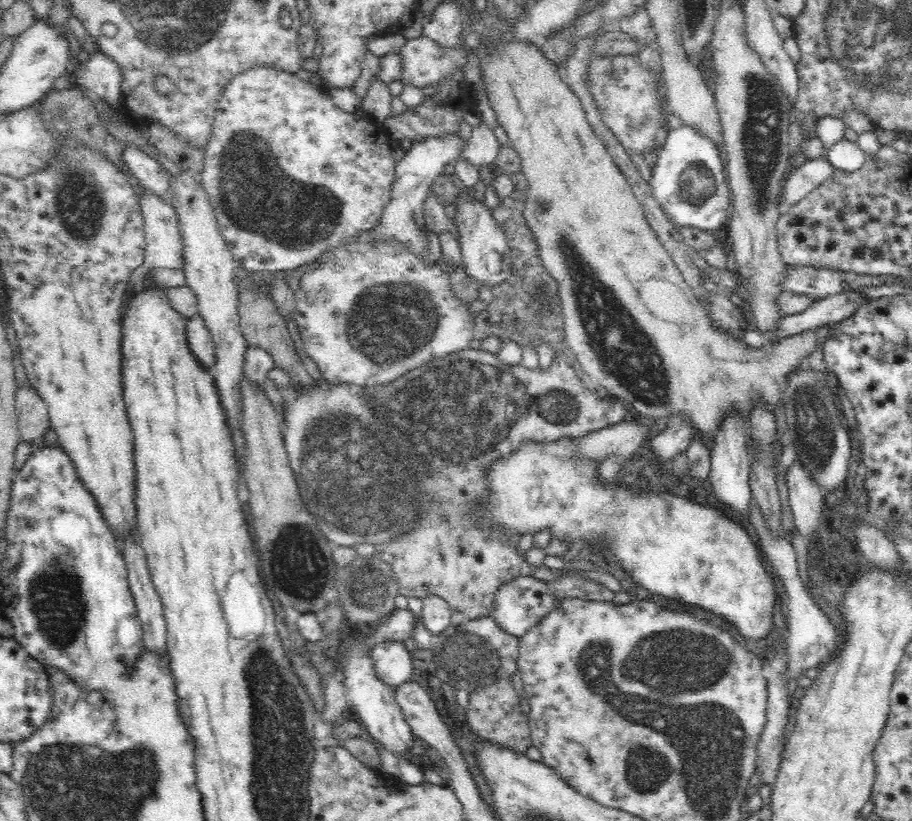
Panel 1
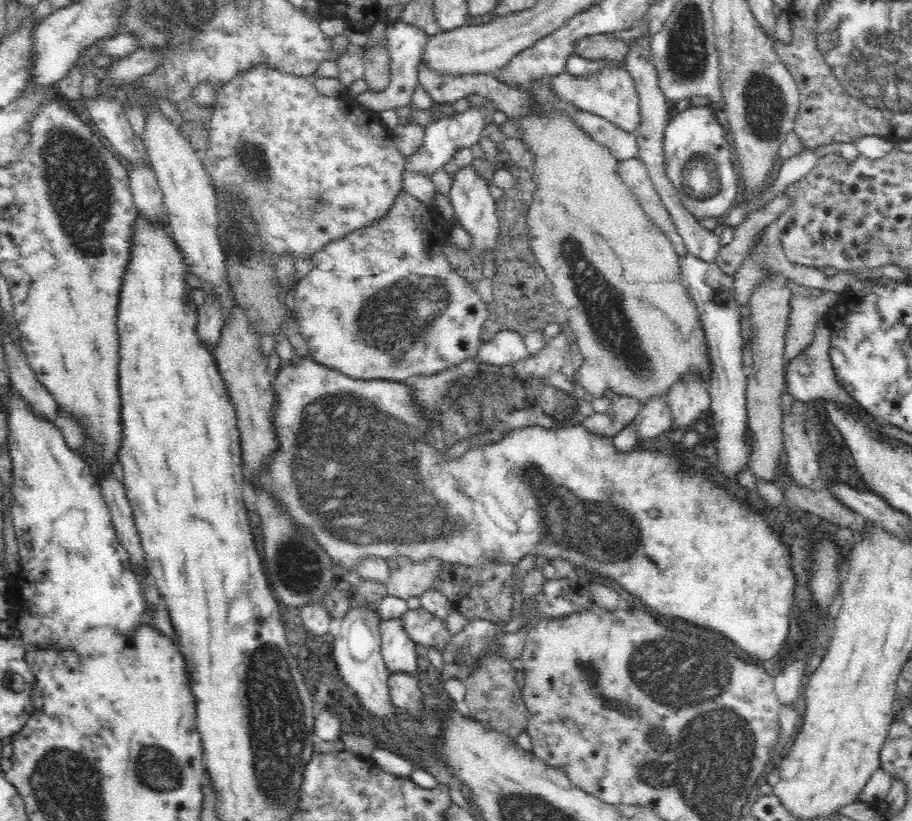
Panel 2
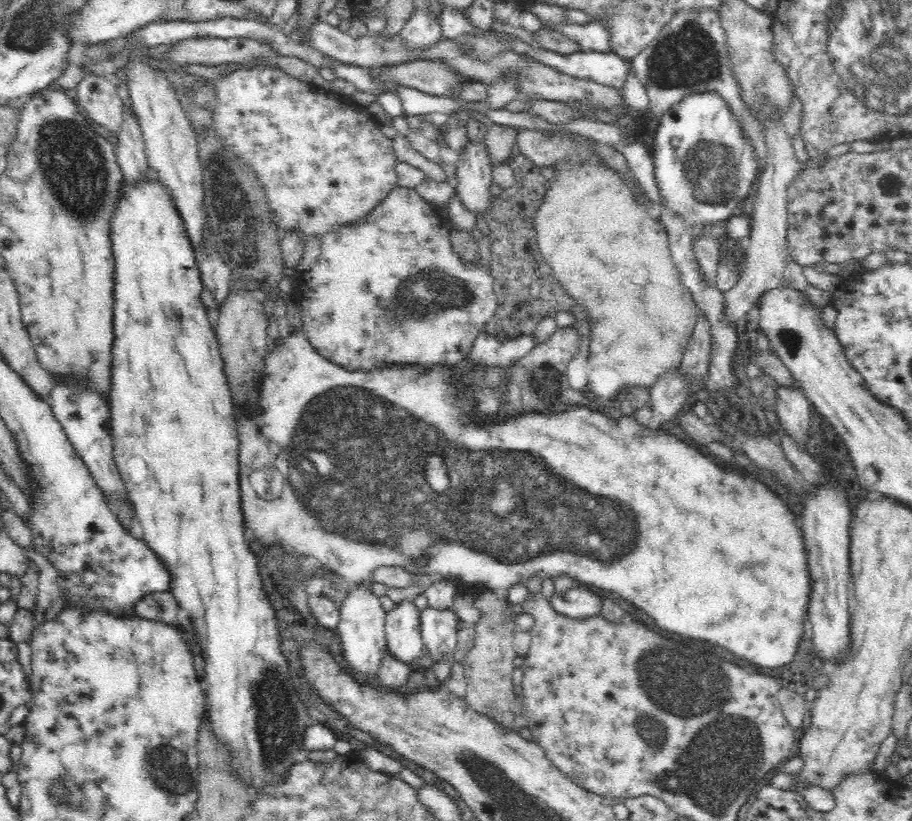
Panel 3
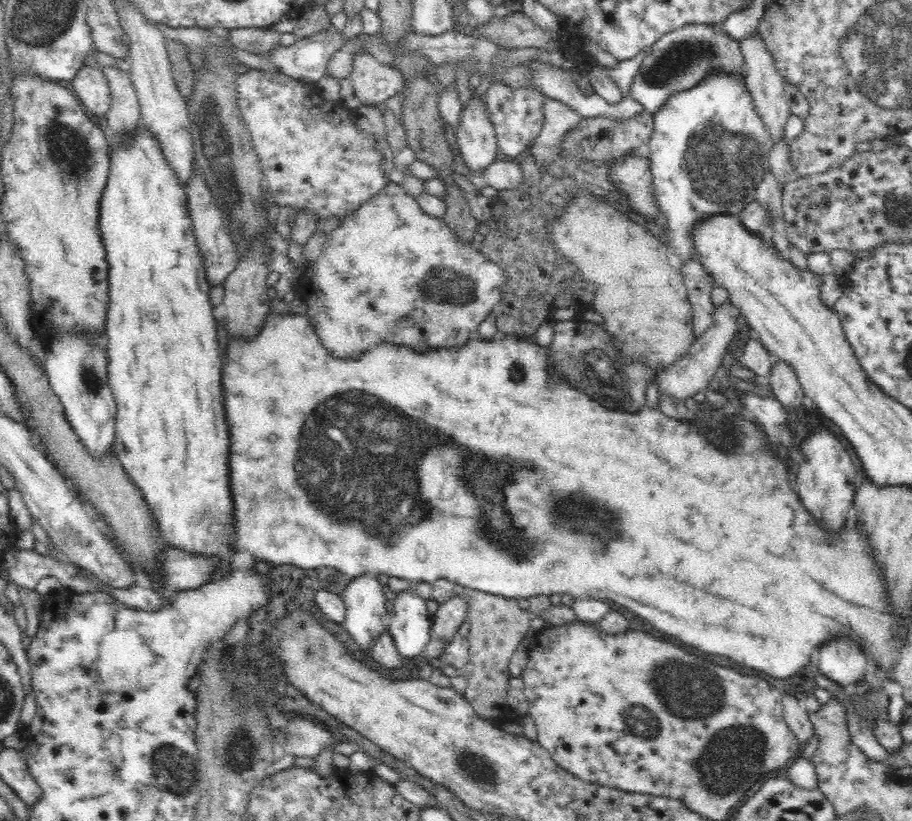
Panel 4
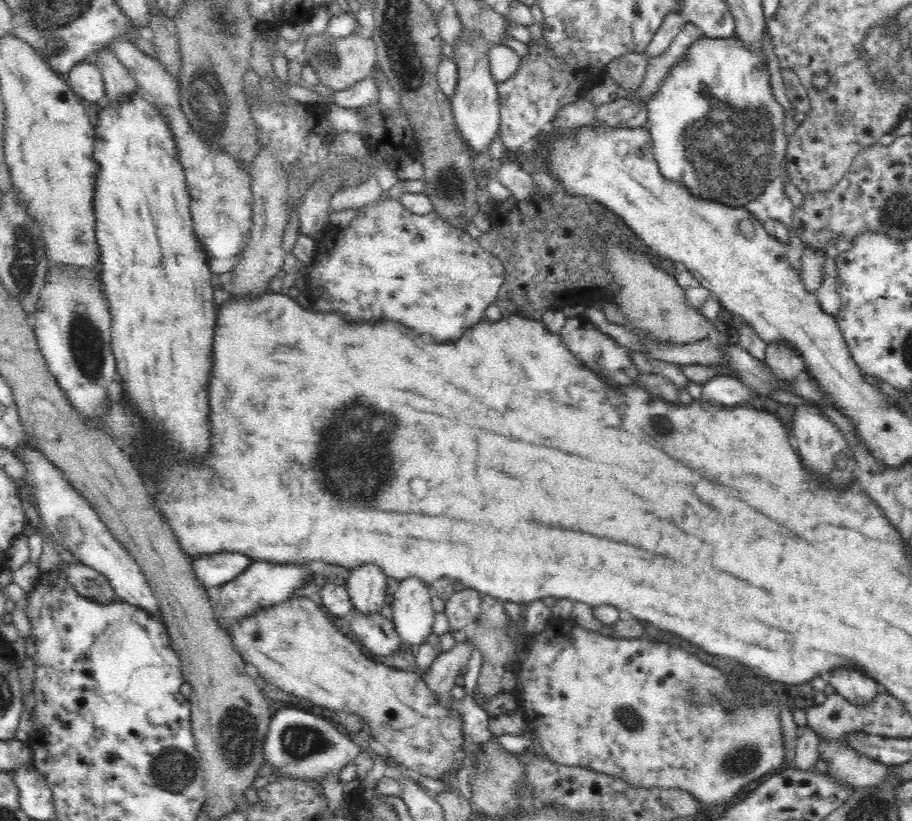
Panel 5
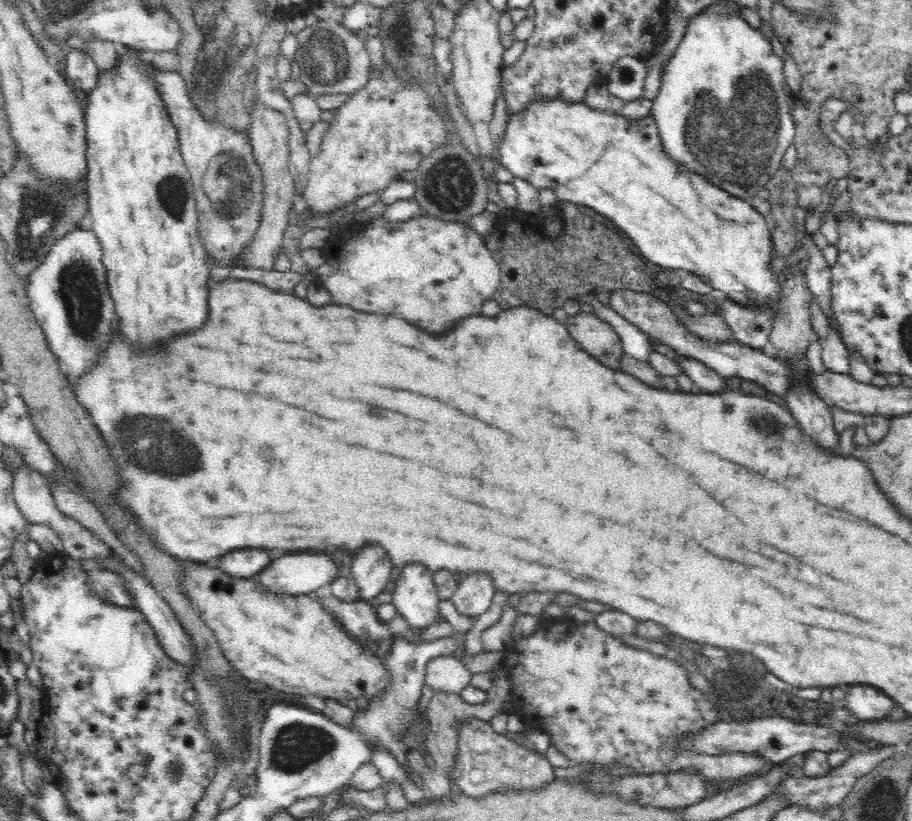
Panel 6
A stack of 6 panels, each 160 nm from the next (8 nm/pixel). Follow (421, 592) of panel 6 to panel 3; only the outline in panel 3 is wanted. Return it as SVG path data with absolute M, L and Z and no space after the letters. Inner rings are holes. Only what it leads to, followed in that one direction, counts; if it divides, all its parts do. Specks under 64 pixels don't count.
M402 599L387 612L387 648L396 658L408 663L425 651L421 626L421 611L411 599Z

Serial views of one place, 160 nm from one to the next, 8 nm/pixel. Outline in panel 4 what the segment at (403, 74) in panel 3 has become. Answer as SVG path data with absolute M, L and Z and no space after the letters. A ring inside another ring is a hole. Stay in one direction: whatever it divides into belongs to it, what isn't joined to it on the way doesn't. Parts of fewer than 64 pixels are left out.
M368 51L360 52L349 75L354 96L363 106L378 106L403 89L401 73L383 64Z

